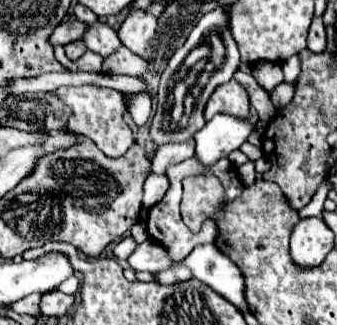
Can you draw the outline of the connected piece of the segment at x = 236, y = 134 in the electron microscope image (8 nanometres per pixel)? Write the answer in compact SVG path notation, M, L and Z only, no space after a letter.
M214 115L204 129L196 133L196 157L204 165L212 165L222 157L228 157L236 151L248 135L254 131L254 125L248 119L238 119L232 115Z

